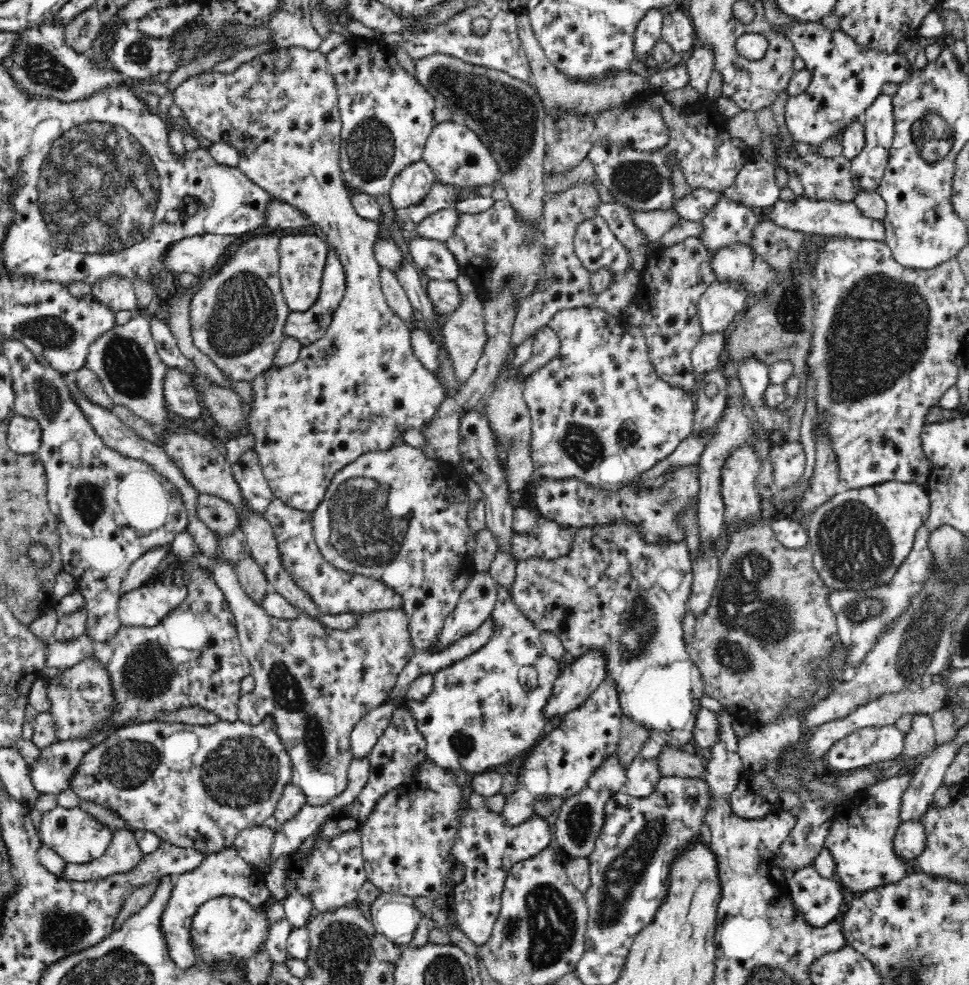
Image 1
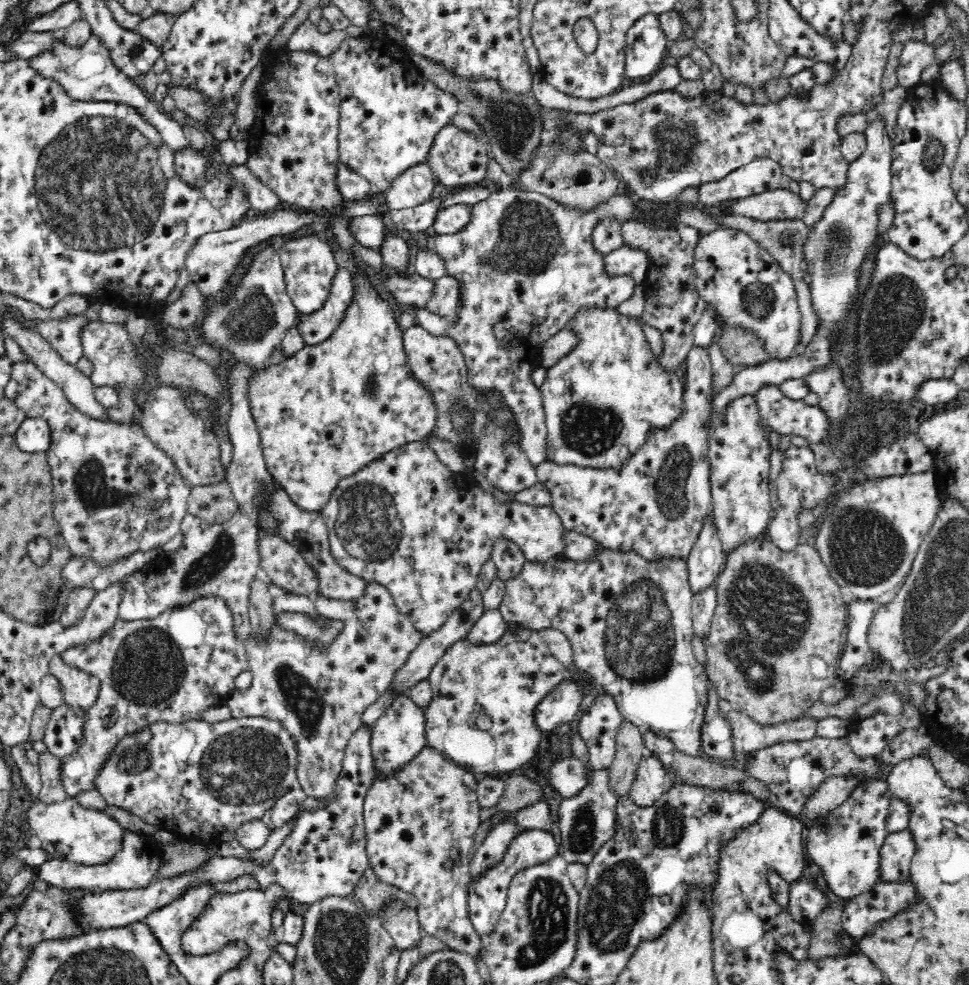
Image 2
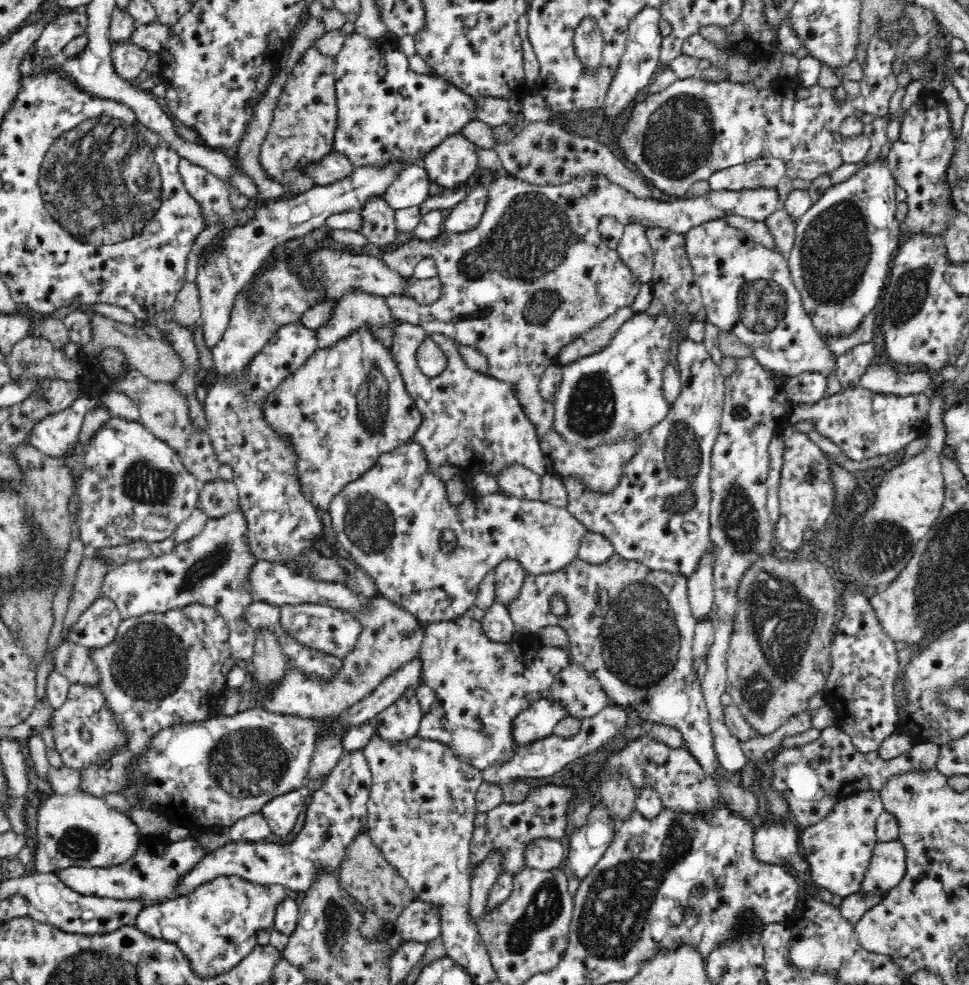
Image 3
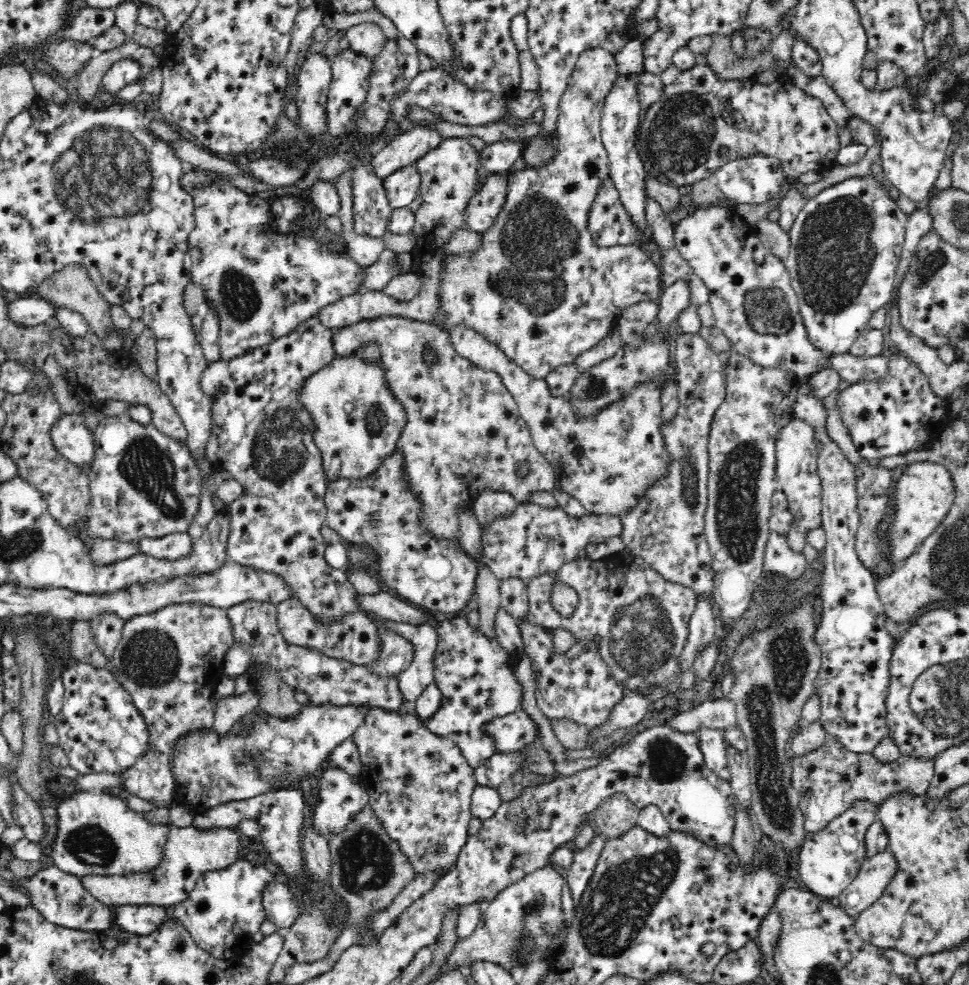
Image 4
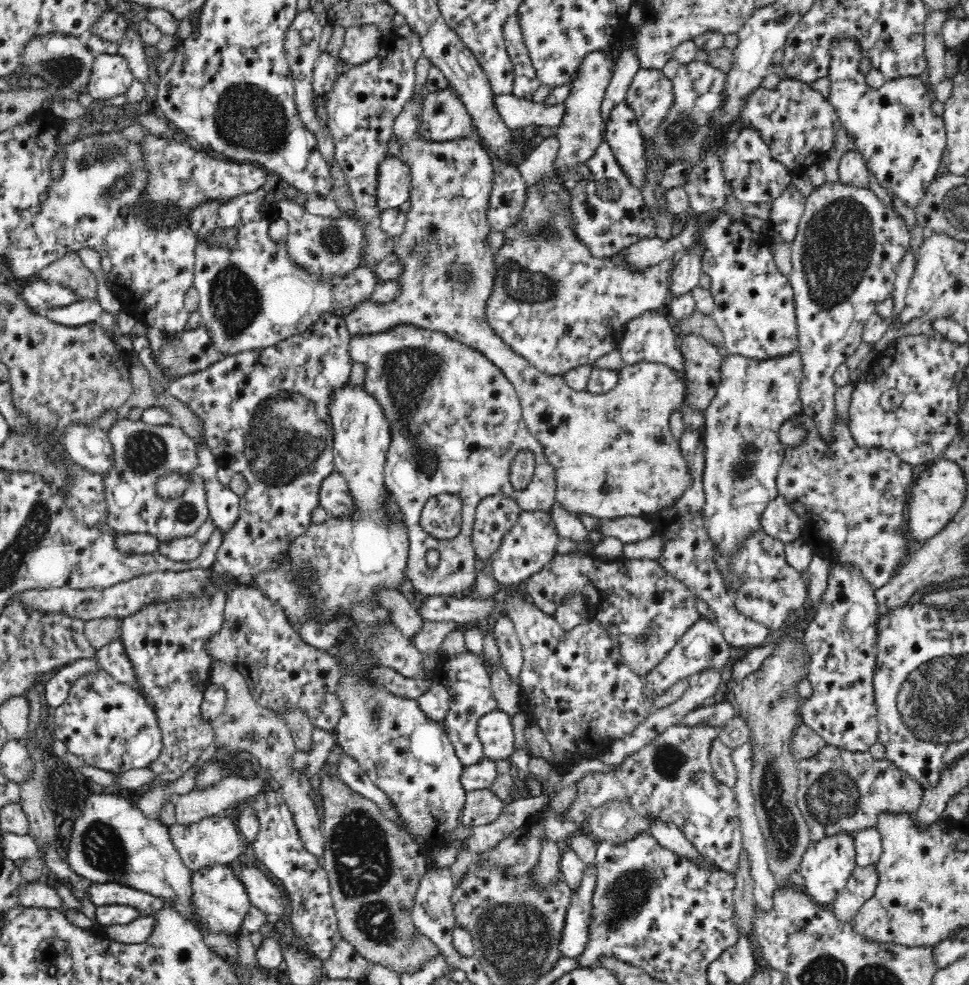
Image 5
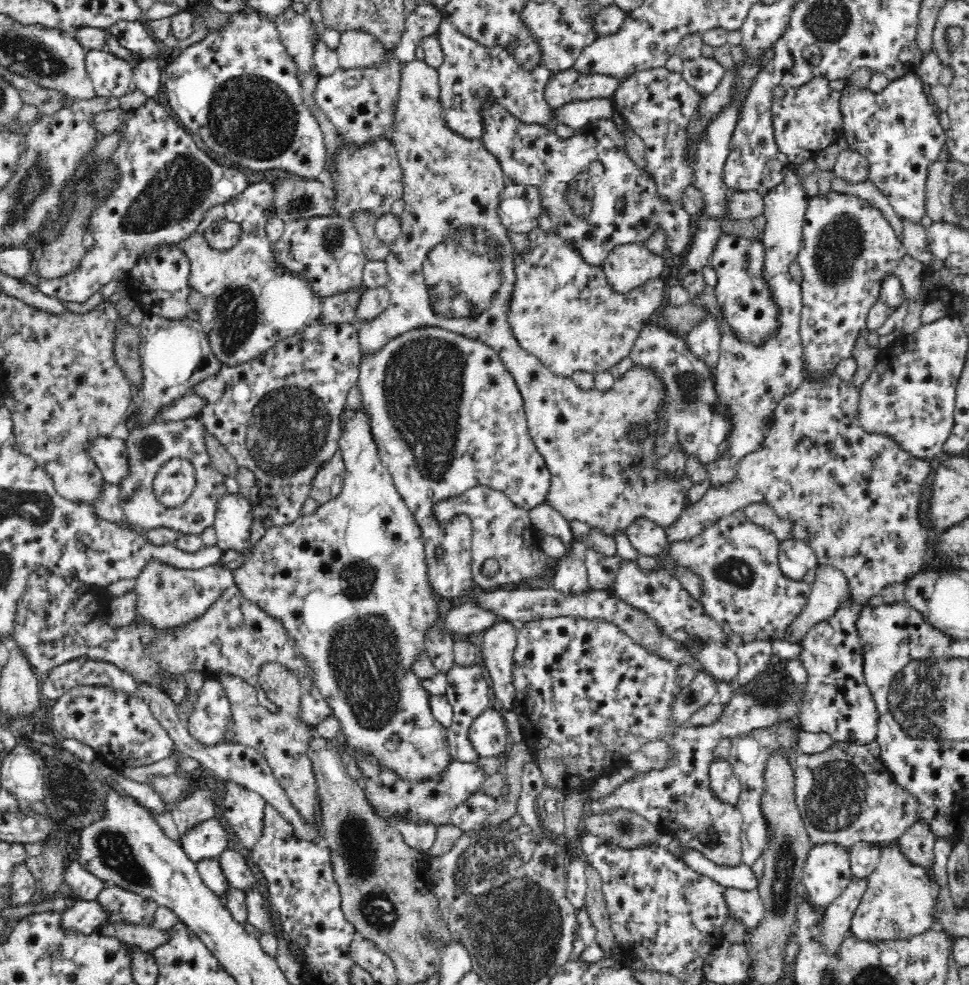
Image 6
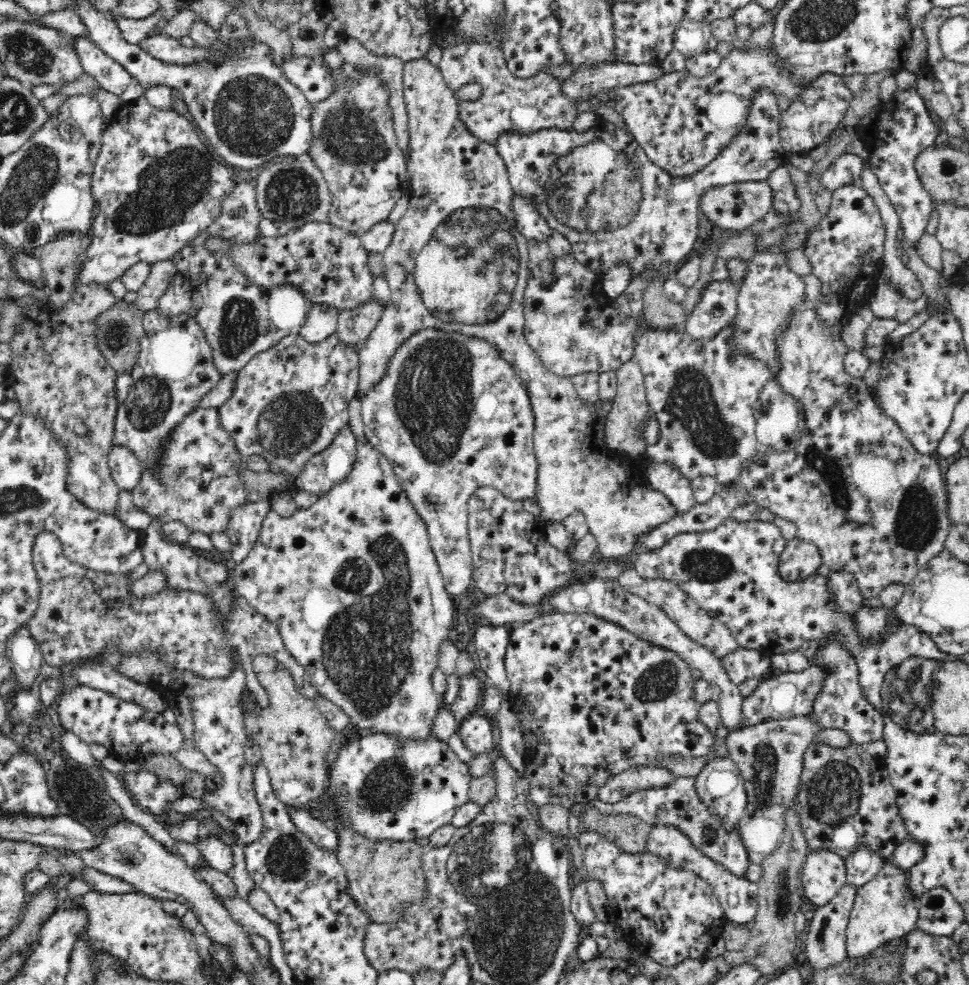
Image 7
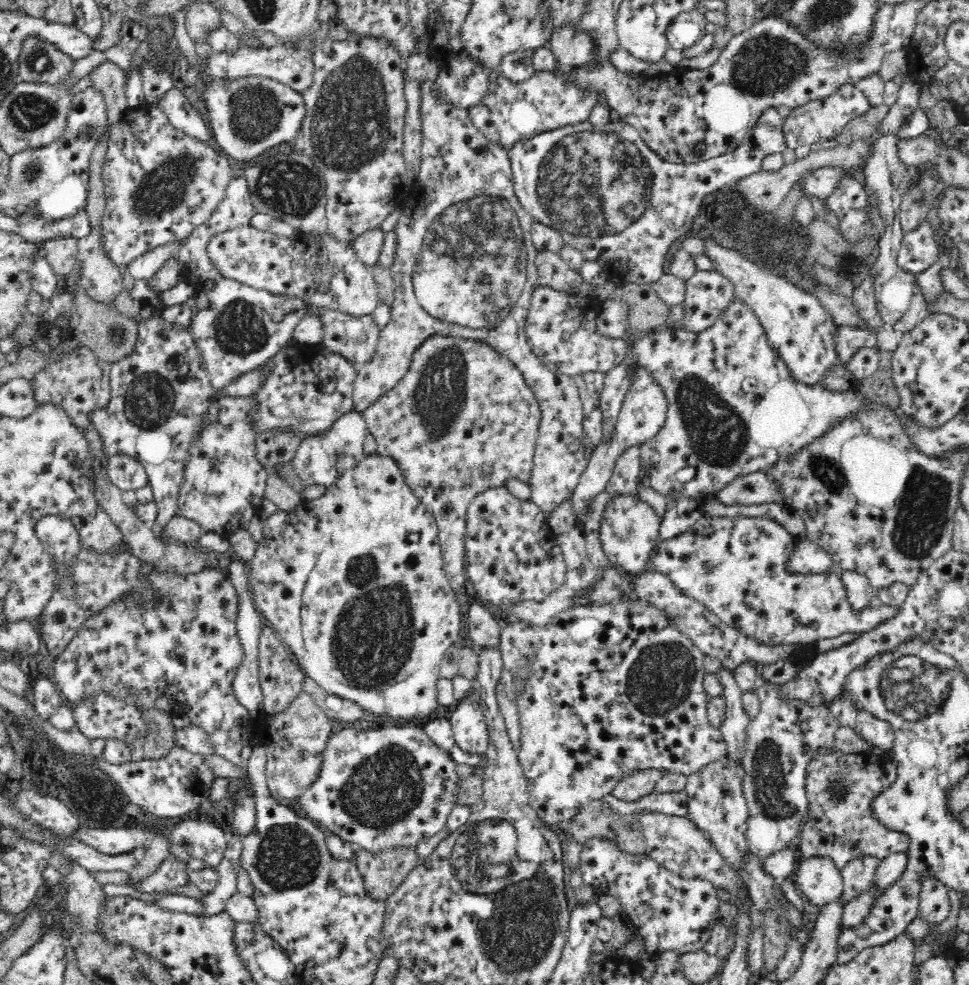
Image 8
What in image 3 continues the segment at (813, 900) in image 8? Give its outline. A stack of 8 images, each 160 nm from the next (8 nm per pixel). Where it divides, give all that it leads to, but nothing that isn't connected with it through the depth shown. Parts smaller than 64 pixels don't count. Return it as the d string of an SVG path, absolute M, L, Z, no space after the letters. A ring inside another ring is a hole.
M864 790L838 802L834 810L818 825L805 828L799 835L799 844L804 848L804 856L810 874L810 880L825 890L825 896L839 895L843 898L856 894L868 862L877 846L875 826L876 819L885 810L878 792Z

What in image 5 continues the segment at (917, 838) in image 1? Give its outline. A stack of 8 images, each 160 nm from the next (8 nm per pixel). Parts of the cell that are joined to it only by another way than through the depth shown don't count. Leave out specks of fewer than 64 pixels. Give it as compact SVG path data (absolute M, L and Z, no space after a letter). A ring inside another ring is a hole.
M876 866L857 867L848 879L844 893L832 902L832 913L836 919L852 924L855 914L866 900L874 896L878 882Z

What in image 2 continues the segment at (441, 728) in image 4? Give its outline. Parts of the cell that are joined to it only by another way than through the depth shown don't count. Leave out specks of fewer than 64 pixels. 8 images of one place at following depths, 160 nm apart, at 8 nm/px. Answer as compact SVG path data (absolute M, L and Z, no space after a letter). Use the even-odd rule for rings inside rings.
M512 623L506 635L496 644L468 644L466 638L447 646L428 675L433 698L424 707L427 745L477 775L513 771L531 760L539 742L545 738L534 724L534 707L560 682L573 677L550 653L538 631L526 631Z

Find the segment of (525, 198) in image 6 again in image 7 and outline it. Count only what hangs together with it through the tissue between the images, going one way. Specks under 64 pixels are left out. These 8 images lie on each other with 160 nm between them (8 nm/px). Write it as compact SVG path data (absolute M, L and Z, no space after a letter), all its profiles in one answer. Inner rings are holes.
M517 194L512 200L512 209L518 212L518 229L524 233L524 236L530 241L546 242L552 236L553 228L539 215L538 210Z

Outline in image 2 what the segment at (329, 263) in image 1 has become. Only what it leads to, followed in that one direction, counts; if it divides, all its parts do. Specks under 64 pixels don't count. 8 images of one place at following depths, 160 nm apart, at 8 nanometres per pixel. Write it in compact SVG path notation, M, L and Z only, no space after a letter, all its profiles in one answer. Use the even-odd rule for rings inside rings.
M339 267L324 306L312 314L299 313L297 316L295 326L301 332L304 345L310 347L327 342L340 328L356 296L358 289L354 283L354 276L350 271Z

